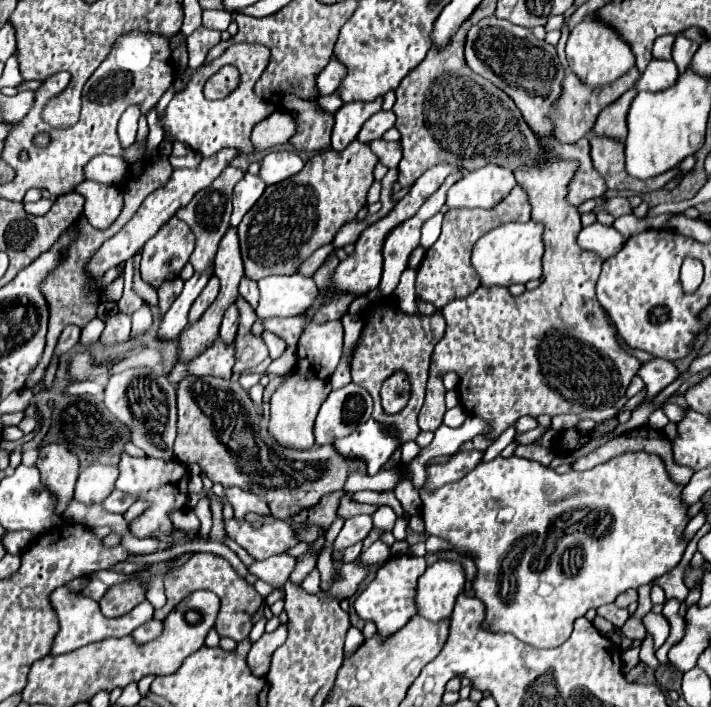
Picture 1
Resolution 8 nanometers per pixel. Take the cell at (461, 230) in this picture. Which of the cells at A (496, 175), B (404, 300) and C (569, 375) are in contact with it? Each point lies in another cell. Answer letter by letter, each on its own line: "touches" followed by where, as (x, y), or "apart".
A: touches (484, 208)
B: touches (414, 283)
C: touches (527, 198)

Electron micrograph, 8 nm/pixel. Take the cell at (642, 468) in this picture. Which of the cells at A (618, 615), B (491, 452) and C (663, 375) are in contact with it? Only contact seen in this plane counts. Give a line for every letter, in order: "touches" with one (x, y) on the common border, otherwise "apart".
A: touches (605, 603)
B: touches (490, 459)
C: apart

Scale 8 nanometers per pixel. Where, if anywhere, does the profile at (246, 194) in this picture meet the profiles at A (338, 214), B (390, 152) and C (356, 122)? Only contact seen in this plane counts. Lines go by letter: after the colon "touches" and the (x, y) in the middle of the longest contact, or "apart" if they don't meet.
A: touches (251, 206)
B: apart
C: apart

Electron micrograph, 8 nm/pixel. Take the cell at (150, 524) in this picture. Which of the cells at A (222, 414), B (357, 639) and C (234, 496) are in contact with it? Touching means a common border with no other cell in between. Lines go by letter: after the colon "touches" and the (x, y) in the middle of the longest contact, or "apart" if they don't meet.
A: touches (180, 460)
B: apart
C: apart

